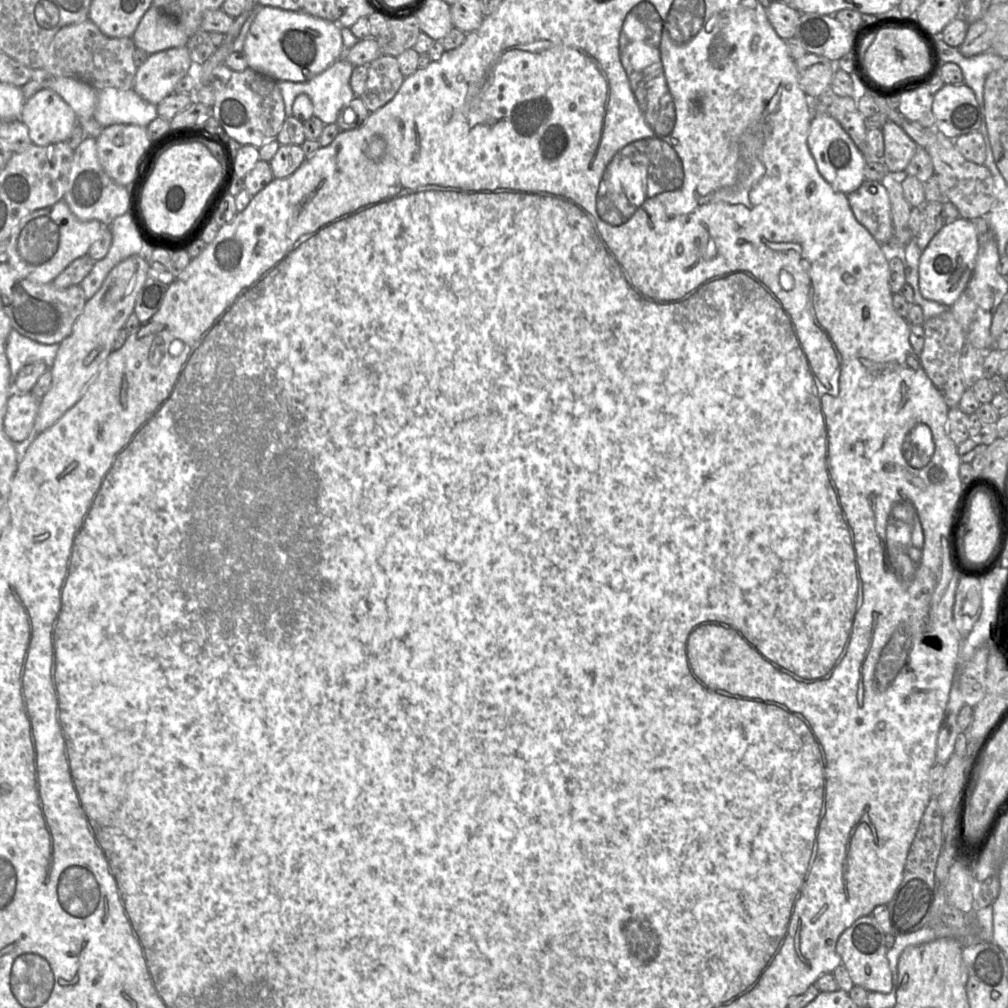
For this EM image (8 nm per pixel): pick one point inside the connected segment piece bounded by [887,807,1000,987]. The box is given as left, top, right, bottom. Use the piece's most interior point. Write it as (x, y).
(945, 921)

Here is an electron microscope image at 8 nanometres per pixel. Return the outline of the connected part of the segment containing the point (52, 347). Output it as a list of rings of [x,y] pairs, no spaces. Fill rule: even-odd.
[[[12,328],[6,342],[6,356],[11,373],[11,394],[16,393],[14,391],[14,382],[19,370],[24,365],[32,361],[41,361],[46,364],[48,370],[51,370],[58,348],[58,344],[36,342]]]

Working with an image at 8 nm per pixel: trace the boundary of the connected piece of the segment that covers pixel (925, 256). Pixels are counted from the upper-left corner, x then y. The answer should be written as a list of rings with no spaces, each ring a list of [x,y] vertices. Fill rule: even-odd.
[[[958,217],[947,221],[922,251],[919,263],[919,289],[922,296],[952,306],[972,276],[979,251],[978,232],[972,220]]]

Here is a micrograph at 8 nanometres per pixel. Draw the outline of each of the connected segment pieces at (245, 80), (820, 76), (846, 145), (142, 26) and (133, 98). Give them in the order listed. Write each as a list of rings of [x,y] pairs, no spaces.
[[[225,64],[216,67],[210,75],[210,86],[215,96],[211,116],[230,138],[241,145],[260,148],[266,142],[276,139],[286,119],[284,102],[277,82],[249,68],[235,72]]]
[[[806,53],[795,63],[799,85],[810,100],[817,99],[830,90],[835,62],[823,56]]]
[[[812,112],[807,134],[807,147],[818,172],[835,190],[848,195],[855,191],[864,177],[866,159],[837,120],[825,113]]]
[[[151,6],[141,19],[132,40],[135,47],[148,55],[186,46],[189,36],[182,25],[155,6]]]
[[[105,88],[98,91],[93,119],[101,127],[114,124],[147,127],[157,116],[157,105],[142,99],[132,88]]]

